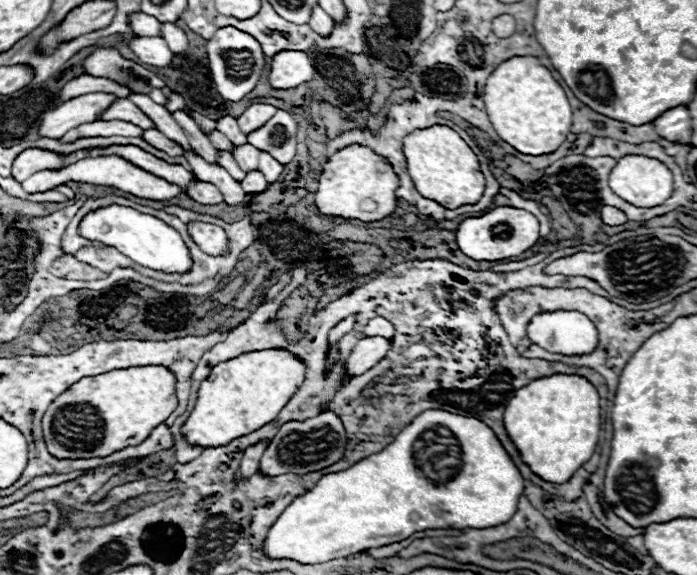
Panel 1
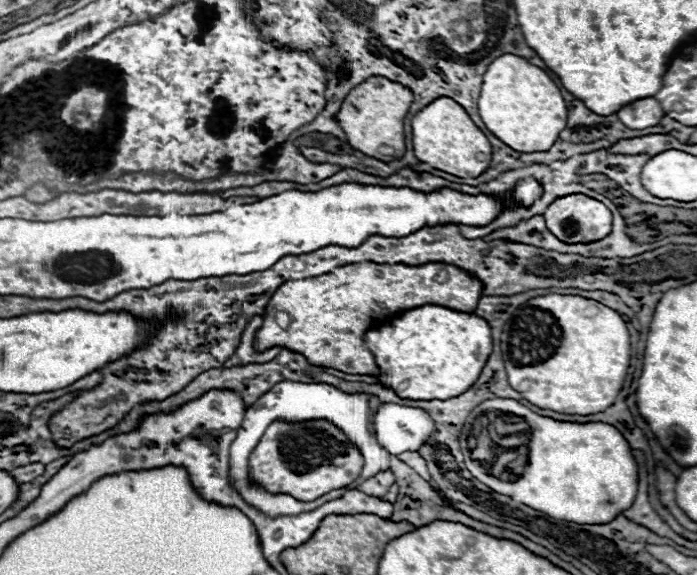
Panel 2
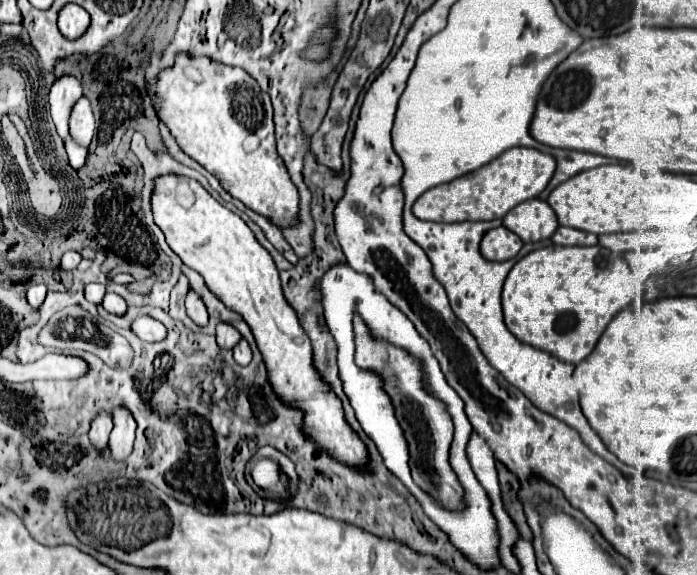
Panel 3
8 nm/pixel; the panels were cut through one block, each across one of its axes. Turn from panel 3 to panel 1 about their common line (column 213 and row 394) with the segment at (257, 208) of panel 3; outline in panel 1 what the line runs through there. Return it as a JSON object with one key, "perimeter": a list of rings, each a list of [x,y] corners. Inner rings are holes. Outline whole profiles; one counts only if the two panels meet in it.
{"perimeter":[[[136,366],[136,368],[122,368],[112,370],[98,376],[86,376],[72,384],[64,394],[60,394],[46,410],[42,418],[44,442],[48,452],[60,460],[76,460],[76,458],[104,458],[122,450],[126,446],[136,446],[144,442],[150,432],[160,426],[178,406],[176,400],[176,378],[164,366]]]}

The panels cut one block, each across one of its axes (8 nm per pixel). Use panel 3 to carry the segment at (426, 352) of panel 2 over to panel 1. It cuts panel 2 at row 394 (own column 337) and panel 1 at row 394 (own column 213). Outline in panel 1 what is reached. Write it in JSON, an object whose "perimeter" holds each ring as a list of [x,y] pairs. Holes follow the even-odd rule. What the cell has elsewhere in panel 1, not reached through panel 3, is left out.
{"perimeter":[[[286,350],[248,352],[216,364],[210,376],[200,382],[196,404],[188,420],[180,428],[184,440],[190,446],[200,446],[206,450],[206,448],[228,446],[228,442],[262,428],[264,424],[276,418],[282,406],[292,398],[296,388],[304,382],[304,372],[306,372],[304,362]],[[264,382],[272,386],[274,400],[258,398],[258,384]]]}

